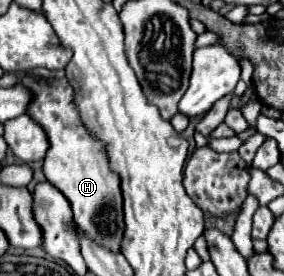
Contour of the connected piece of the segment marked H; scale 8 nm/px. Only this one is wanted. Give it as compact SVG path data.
M42 67L22 73L18 85L32 93L26 115L44 129L50 143L44 157L46 179L70 201L78 227L90 239L118 253L124 231L120 181L118 175L110 169L106 153L102 153L102 141L94 141L94 135L86 129L86 125L82 125L82 119L78 117L78 109L74 105L74 87L70 81L66 81L64 71L50 71Z

